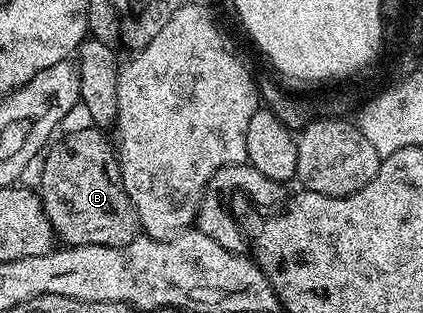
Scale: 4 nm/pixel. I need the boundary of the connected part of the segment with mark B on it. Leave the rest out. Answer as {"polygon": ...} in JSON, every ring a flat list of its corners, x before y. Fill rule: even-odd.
{"polygon":[[88,128,89,130,77,130,74,134,66,136,62,142,54,141,48,147,47,153,44,155,45,163,41,166,41,187,39,193,41,202,45,205,45,215,49,218,49,223,53,226,54,235,58,239,61,238,66,247,70,246,130,246,134,240,139,237,139,223,137,221,137,213,131,204,131,200,127,196,127,192,123,188,123,180,121,179,121,169,117,163,117,151,114,143,104,138,102,131,97,128]]}

